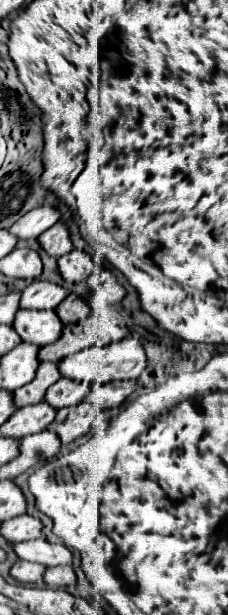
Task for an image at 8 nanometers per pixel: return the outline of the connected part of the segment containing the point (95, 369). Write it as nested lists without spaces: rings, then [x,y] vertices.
[[[128,337],[106,347],[88,347],[80,353],[68,355],[58,363],[58,367],[62,377],[80,383],[110,383],[116,379],[124,381],[124,379],[136,379],[142,373],[142,369],[146,367],[146,353],[144,347],[134,337]]]

